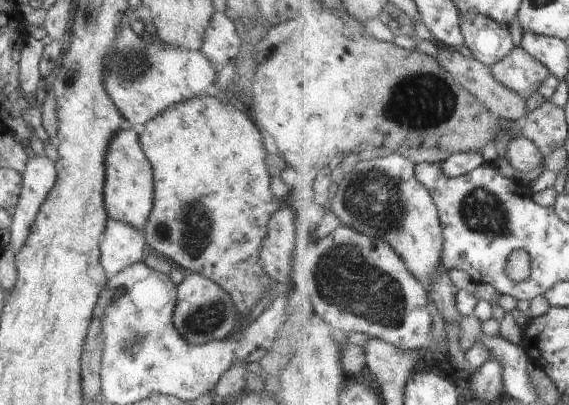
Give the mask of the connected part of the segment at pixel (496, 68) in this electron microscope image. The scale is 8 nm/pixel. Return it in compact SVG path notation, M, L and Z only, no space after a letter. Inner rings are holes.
M522 45L517 46L504 60L492 65L491 71L495 78L525 99L540 91L553 74L548 65L533 57Z

